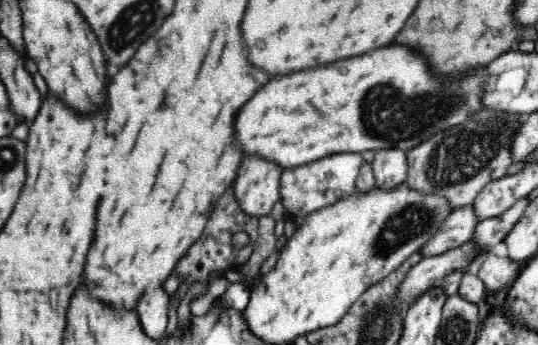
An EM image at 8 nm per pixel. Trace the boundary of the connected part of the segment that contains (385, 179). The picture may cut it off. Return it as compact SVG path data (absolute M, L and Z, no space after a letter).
M381 149L374 151L372 171L375 184L381 190L393 190L406 182L408 162L406 151L399 149Z

